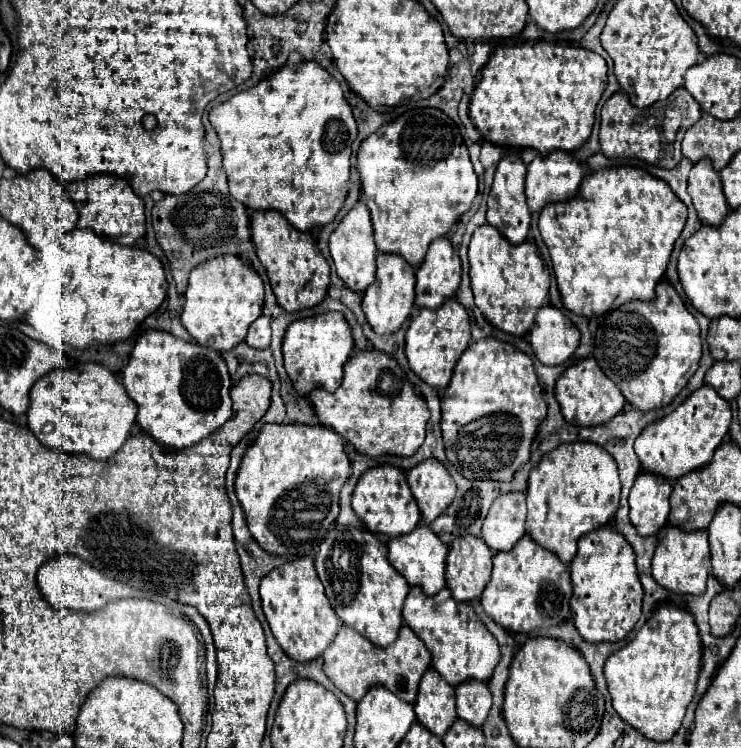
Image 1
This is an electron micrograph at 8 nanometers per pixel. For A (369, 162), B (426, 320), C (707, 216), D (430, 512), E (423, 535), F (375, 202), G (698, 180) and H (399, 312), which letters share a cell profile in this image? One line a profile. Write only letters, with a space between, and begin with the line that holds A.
A F
B
C G
D
E
H

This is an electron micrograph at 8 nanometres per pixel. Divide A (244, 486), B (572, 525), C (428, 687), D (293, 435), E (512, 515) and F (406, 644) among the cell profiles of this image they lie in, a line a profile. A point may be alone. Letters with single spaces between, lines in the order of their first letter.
A D
B
C
E
F

